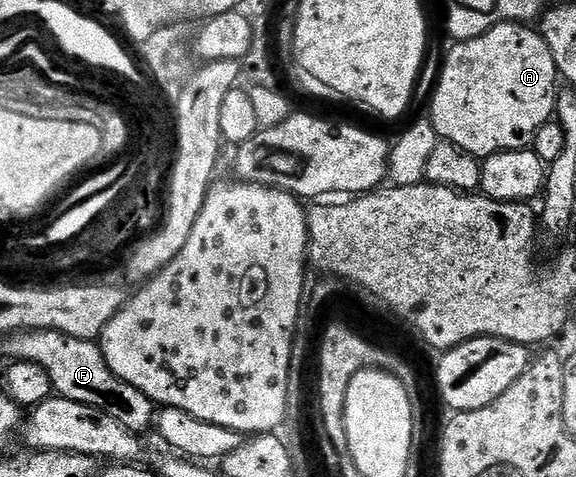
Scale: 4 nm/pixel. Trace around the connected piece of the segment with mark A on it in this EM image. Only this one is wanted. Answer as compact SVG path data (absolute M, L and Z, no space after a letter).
M522 22L512 24L497 24L495 28L489 28L484 34L480 34L471 40L460 40L453 45L454 49L446 56L446 61L442 64L442 77L438 80L438 85L434 88L434 97L430 100L430 113L428 119L432 127L438 132L439 140L447 140L456 146L460 146L460 150L464 150L469 156L477 156L485 158L496 154L497 152L507 152L508 150L520 150L521 148L530 148L534 142L536 130L540 130L540 126L544 126L555 115L555 97L556 87L554 83L559 83L560 77L558 67L552 58L552 50L548 50L548 42L544 42L541 31L532 29Z

